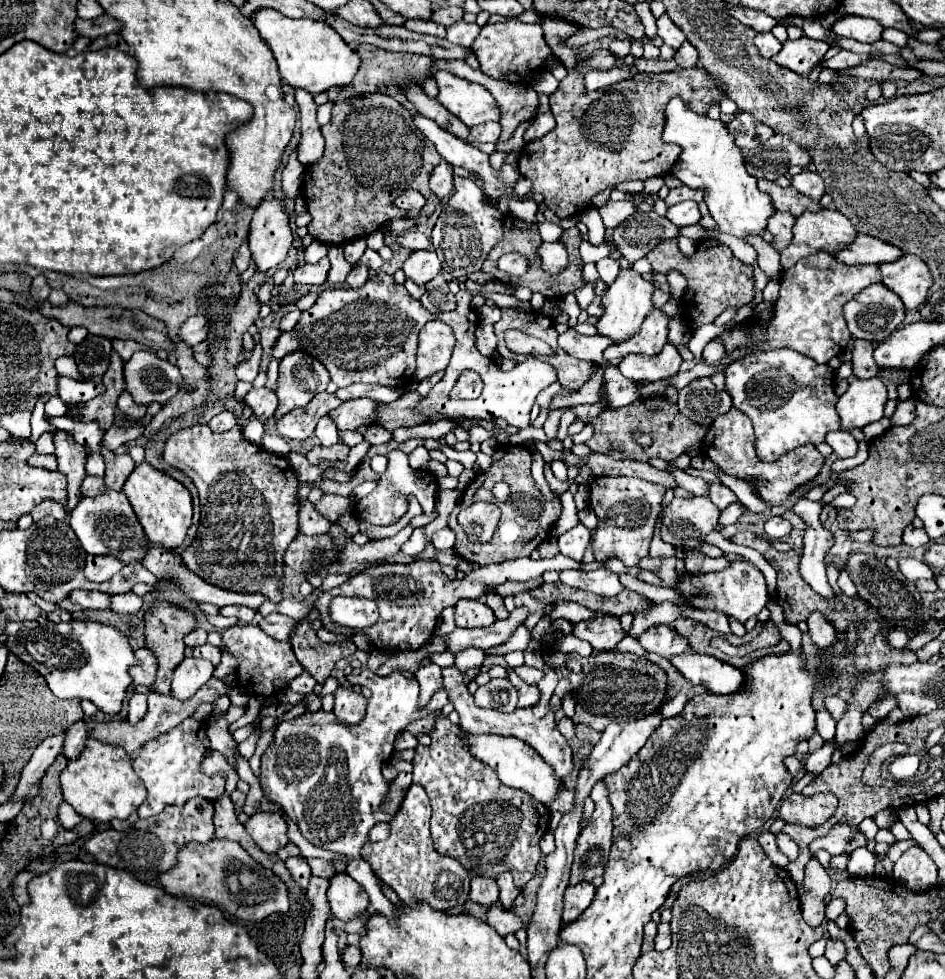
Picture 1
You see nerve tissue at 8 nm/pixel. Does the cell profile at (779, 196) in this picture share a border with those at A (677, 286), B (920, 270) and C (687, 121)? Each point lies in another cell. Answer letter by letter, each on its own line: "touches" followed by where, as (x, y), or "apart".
A: apart
B: apart
C: touches (767, 193)

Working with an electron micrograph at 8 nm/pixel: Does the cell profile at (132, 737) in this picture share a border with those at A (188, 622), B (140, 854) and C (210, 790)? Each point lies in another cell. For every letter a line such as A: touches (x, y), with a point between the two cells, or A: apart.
A: touches (160, 691)
B: apart
C: touches (164, 734)

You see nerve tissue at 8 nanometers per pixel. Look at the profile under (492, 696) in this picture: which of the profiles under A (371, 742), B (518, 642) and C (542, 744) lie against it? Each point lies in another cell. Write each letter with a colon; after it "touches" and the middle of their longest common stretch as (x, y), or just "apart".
A: apart
B: apart
C: touches (491, 708)

